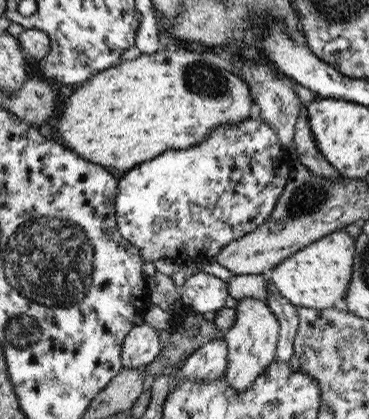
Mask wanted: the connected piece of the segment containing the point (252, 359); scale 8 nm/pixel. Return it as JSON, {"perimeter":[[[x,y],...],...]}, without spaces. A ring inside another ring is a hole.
{"perimeter":[[[256,298],[238,299],[234,325],[224,332],[225,346],[227,347],[227,366],[224,375],[236,393],[242,393],[252,388],[252,382],[262,375],[270,364],[273,364],[276,355],[276,346],[279,338],[280,326],[276,315],[271,311],[267,302]]]}

